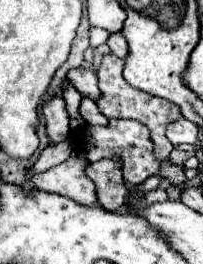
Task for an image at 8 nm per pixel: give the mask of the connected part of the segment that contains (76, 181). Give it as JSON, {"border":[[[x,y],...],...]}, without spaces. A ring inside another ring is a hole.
{"border":[[[73,151],[65,163],[51,167],[43,175],[35,175],[31,181],[41,191],[57,193],[73,199],[75,203],[91,207],[97,205],[97,195],[93,181],[85,175],[87,165],[89,161],[85,159],[85,153]]]}

